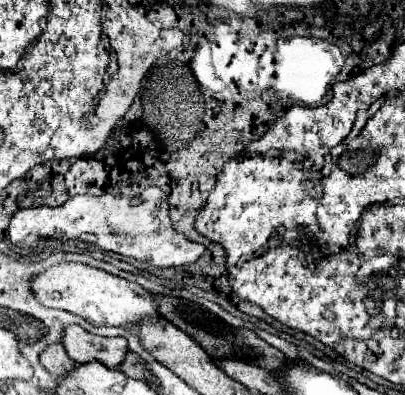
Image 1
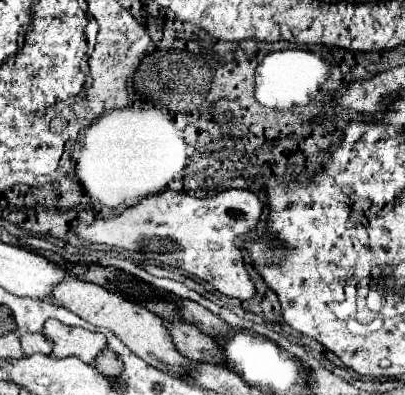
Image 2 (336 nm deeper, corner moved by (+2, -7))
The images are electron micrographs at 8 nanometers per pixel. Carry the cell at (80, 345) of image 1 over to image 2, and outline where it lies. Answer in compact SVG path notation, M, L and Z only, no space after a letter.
M49 319L43 333L53 339L53 355L59 359L75 355L85 363L93 363L97 355L107 347L107 339L103 333L93 333L83 327L69 327L57 319Z

